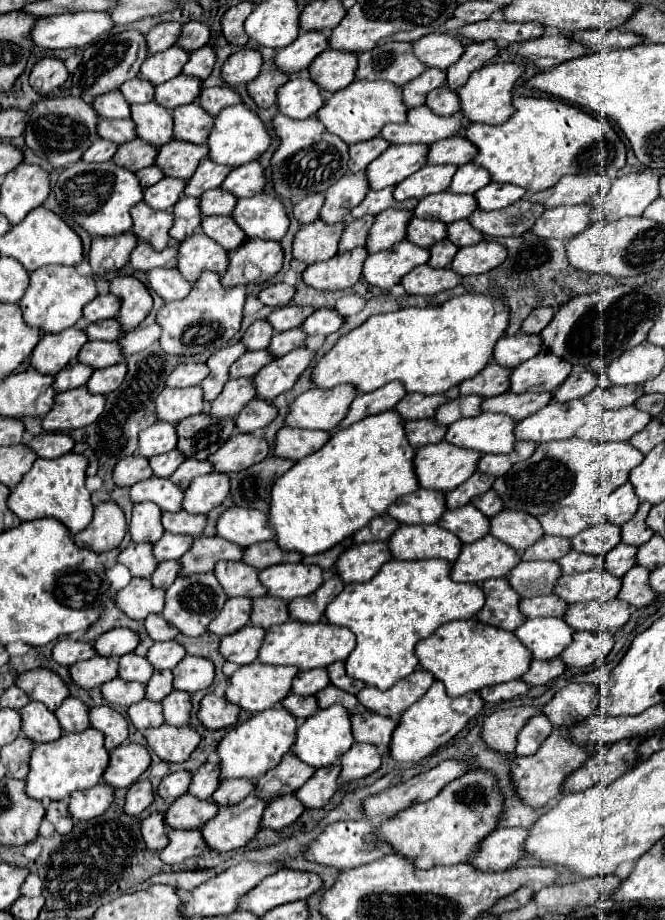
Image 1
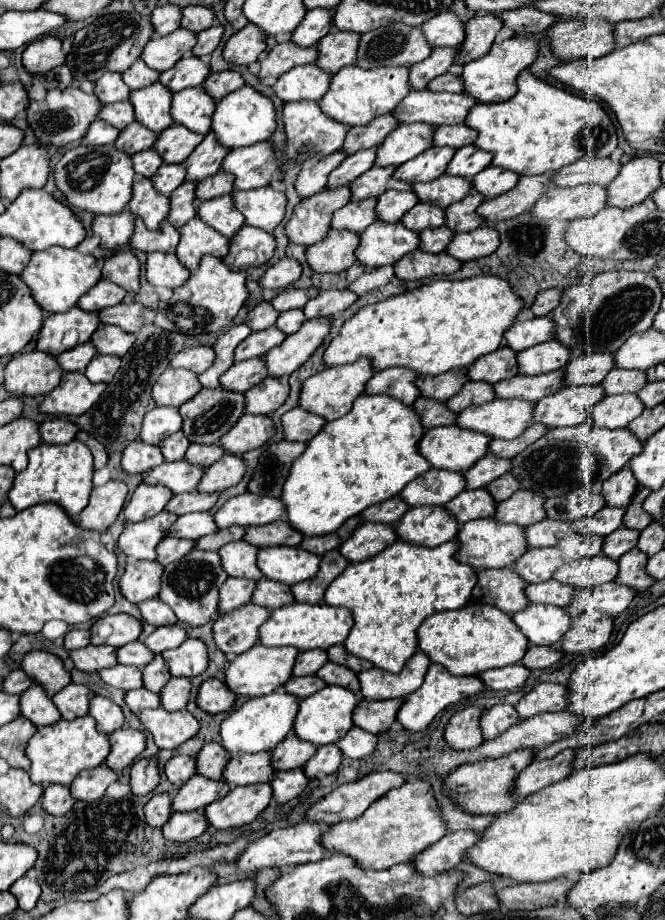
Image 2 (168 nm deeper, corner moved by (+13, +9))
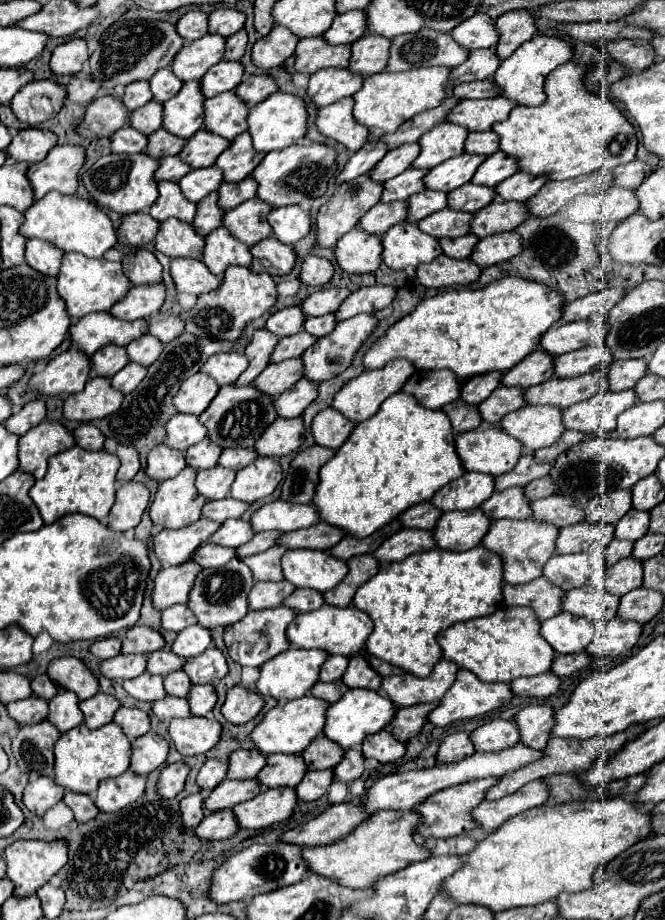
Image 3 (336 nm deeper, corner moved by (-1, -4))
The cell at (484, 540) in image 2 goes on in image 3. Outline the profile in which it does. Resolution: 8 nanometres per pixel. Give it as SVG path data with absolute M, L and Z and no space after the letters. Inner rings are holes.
M500 519L500 521L492 521L488 533L482 539L482 547L500 555L506 583L522 585L542 575L544 563L556 553L556 547L554 547L556 535L558 535L558 529L552 527L550 523L536 523L532 519L524 519L524 521Z

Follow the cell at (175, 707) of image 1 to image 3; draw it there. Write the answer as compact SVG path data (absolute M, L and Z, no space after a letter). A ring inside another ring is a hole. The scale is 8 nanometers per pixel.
M194 685L188 693L190 713L196 717L206 717L216 705L216 691L212 685Z

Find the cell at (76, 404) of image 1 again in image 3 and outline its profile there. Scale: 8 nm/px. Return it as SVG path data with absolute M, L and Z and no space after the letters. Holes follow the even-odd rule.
M92 377L80 393L72 393L64 401L64 419L92 423L96 419L104 419L120 409L124 395L110 387L108 377Z

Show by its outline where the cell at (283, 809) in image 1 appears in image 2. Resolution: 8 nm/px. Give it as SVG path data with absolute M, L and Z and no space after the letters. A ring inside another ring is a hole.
M302 768L290 770L290 772L280 770L280 772L276 772L276 776L274 776L274 780L270 784L272 784L272 790L274 790L274 800L278 804L284 804L284 802L296 798L306 788L308 778L306 778Z

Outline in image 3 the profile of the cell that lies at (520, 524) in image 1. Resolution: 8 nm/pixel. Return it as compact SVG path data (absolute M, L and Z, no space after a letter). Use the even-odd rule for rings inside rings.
M550 495L532 501L530 507L532 507L532 519L536 519L538 523L552 523L558 529L580 523L584 519L584 509L578 507L574 499L562 495Z

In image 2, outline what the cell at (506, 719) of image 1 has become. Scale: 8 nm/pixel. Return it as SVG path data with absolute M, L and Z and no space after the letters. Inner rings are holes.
M468 706L460 712L456 712L446 728L444 728L444 740L454 750L472 750L482 744L482 732L480 732L480 716L482 708Z

